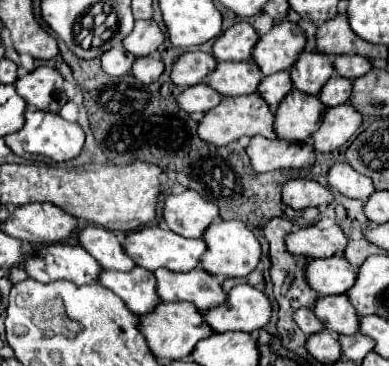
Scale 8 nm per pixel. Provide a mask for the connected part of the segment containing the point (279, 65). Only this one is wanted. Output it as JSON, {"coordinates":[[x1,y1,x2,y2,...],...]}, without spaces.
{"coordinates":[[283,20,275,24,265,36,259,38,253,60,261,66,263,76,275,72,289,72,293,64,299,60,299,54,305,50,307,36,297,22]]}

